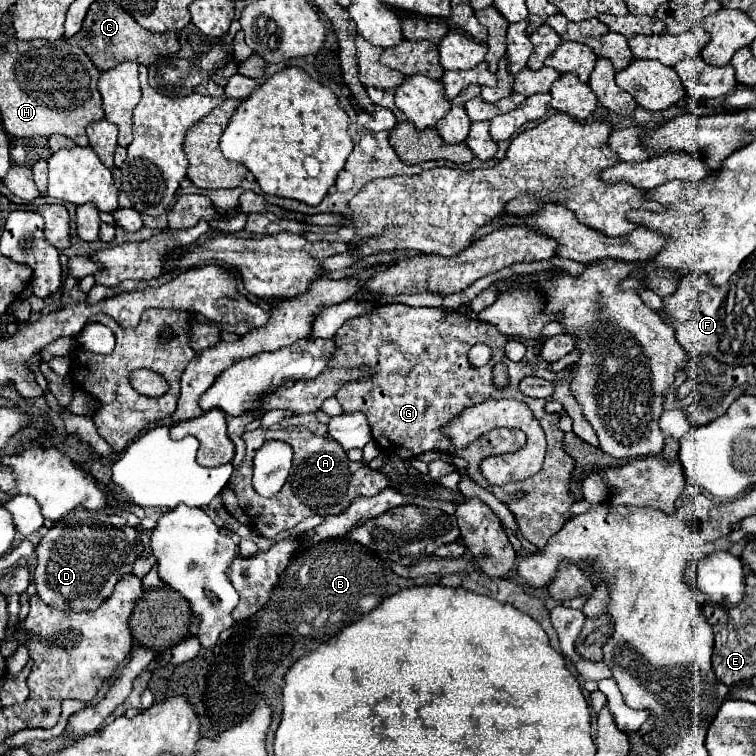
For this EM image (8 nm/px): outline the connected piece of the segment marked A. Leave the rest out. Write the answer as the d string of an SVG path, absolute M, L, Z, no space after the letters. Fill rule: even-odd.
M298 426L280 428L280 430L256 428L252 432L244 432L242 440L246 442L246 458L244 458L240 470L228 482L228 488L224 488L222 500L224 500L226 510L240 524L254 528L256 532L260 532L262 536L266 536L270 540L280 536L280 532L294 528L304 518L310 518L316 514L320 514L320 516L340 514L350 506L350 502L354 498L376 496L380 490L384 490L390 484L390 480L380 470L372 470L364 462L348 460L344 448L336 440L316 436L306 428L298 428ZM260 436L284 440L294 450L294 464L292 464L288 482L282 486L280 494L276 494L272 498L262 498L252 488L252 460L254 460L256 450L260 448Z

